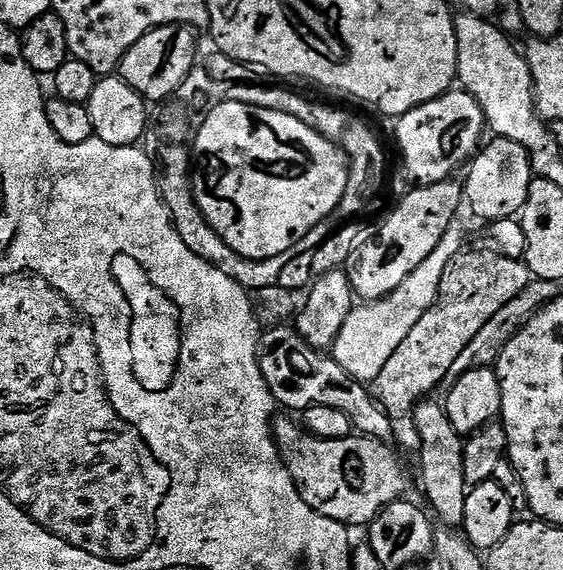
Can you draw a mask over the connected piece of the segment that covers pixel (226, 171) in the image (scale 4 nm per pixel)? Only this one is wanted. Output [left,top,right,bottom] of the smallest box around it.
[192,101,348,261]

